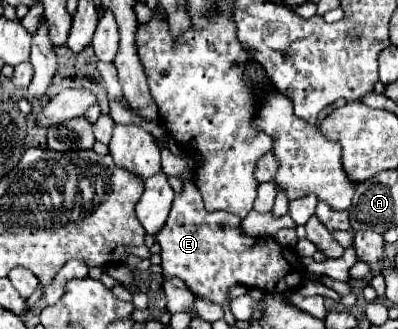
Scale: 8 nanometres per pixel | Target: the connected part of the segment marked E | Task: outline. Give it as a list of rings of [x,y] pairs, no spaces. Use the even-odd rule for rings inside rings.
[[[186,179],[182,191],[172,201],[170,215],[156,233],[160,243],[164,281],[182,279],[194,297],[224,305],[228,291],[234,285],[248,289],[262,289],[268,295],[284,295],[300,287],[302,263],[294,249],[280,245],[274,237],[252,237],[242,229],[242,219],[228,211],[206,213],[198,187]]]

